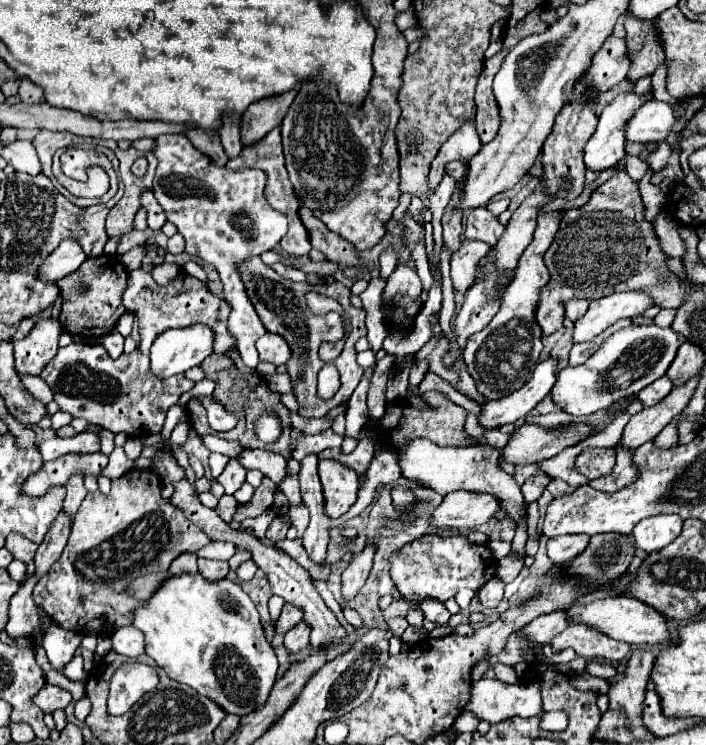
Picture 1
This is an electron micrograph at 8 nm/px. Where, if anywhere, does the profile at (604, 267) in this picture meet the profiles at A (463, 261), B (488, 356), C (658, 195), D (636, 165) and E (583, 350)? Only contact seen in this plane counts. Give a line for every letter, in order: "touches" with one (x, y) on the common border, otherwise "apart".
A: apart
B: touches (550, 275)
C: touches (643, 205)
D: touches (630, 177)
E: apart

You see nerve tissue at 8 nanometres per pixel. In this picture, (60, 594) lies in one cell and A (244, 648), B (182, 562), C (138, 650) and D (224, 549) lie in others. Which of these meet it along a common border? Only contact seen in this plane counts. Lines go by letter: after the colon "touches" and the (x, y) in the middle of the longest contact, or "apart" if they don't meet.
A: touches (137, 609)
B: touches (184, 552)
C: touches (120, 627)
D: touches (204, 546)

